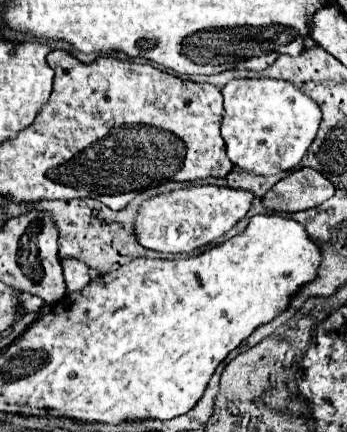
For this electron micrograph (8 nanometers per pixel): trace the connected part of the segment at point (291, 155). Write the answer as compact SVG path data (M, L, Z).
M234 78L220 92L224 96L220 134L236 168L270 176L290 170L290 166L274 166L274 162L302 160L322 120L318 102L294 84L276 78Z

